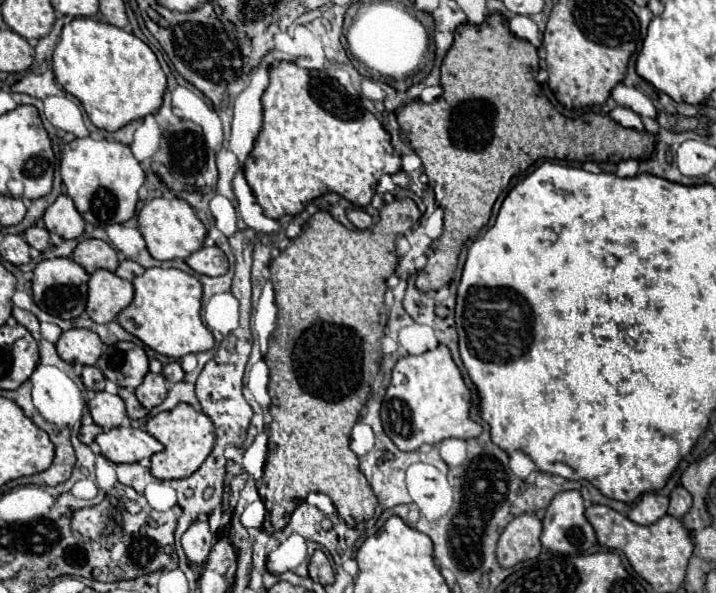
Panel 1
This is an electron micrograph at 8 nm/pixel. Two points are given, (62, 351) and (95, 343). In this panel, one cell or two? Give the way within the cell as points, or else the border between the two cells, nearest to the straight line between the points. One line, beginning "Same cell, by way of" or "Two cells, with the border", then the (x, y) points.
Same cell, by way of (78, 345)

